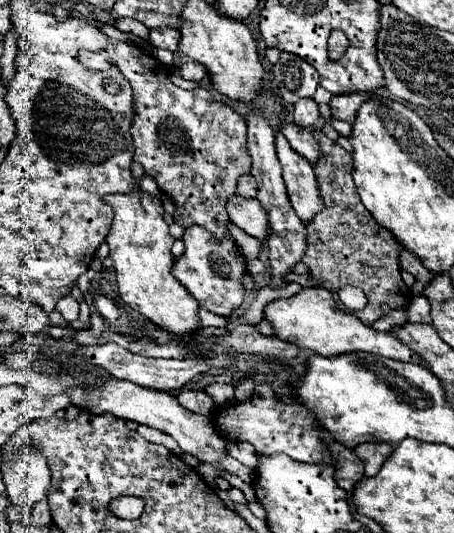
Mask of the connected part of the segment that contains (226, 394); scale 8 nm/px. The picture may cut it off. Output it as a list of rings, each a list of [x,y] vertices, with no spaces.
[[[211,384],[205,388],[205,392],[211,394],[215,404],[223,404],[223,402],[233,400],[233,386],[231,384]]]

